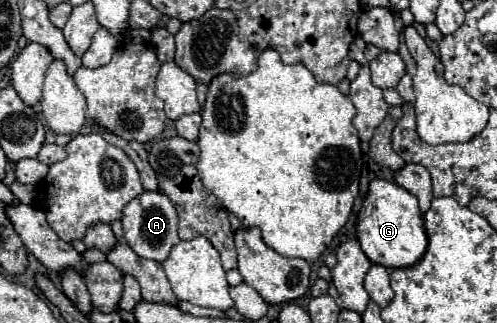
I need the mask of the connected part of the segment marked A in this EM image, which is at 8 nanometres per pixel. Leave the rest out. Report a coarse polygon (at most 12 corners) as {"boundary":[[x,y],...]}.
{"boundary":[[143,191],[123,209],[129,247],[165,261],[179,241],[167,195]]}

